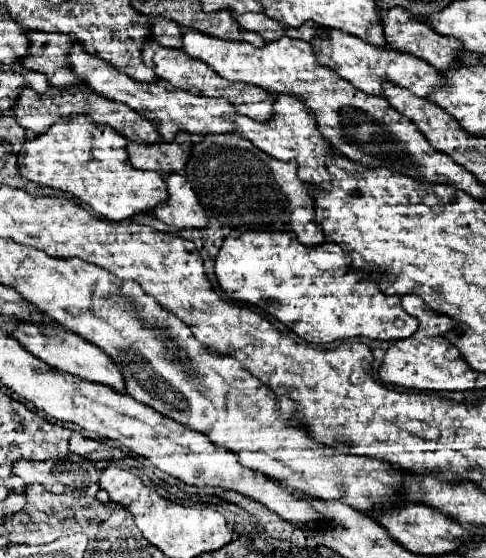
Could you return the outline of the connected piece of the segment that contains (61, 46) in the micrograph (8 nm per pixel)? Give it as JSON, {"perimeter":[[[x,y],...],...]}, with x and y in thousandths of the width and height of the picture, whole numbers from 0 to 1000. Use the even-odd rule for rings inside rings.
{"perimeter":[[[58,56],[58,95],[41,102],[41,113],[62,127],[82,127],[99,138],[103,152],[165,152],[140,116],[140,88],[152,77],[144,63],[132,59],[91,59]]]}

